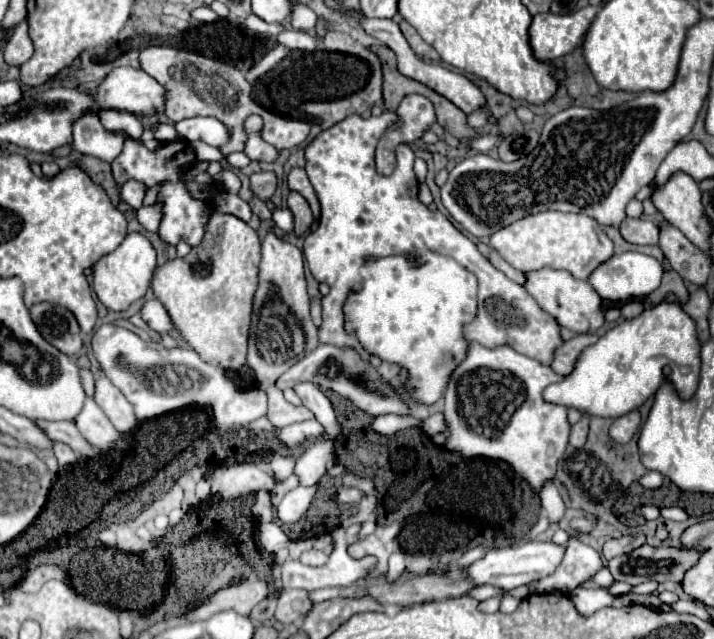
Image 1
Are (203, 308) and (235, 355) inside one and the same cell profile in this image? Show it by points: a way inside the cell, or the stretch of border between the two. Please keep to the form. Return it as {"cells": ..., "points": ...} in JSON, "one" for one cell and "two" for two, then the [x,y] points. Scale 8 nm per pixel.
{"cells":"one","points":[[217,332]]}

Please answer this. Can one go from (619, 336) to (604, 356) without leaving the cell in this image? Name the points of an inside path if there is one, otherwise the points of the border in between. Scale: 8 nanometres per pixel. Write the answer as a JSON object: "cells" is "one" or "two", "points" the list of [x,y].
{"cells":"one","points":[[611,347]]}

